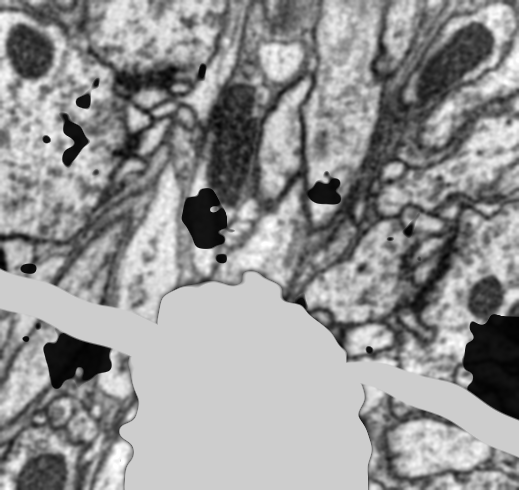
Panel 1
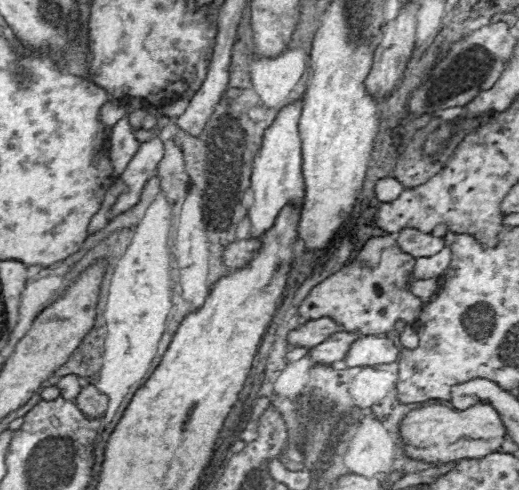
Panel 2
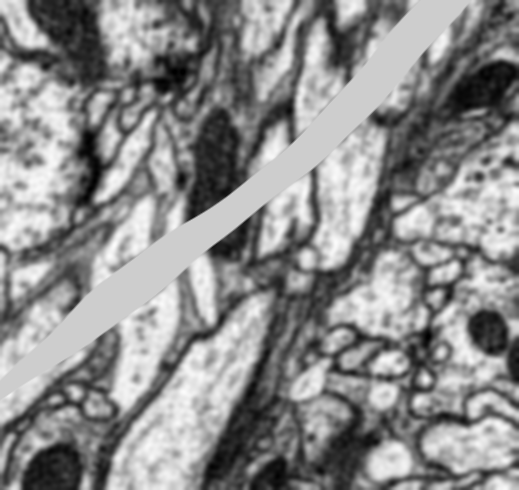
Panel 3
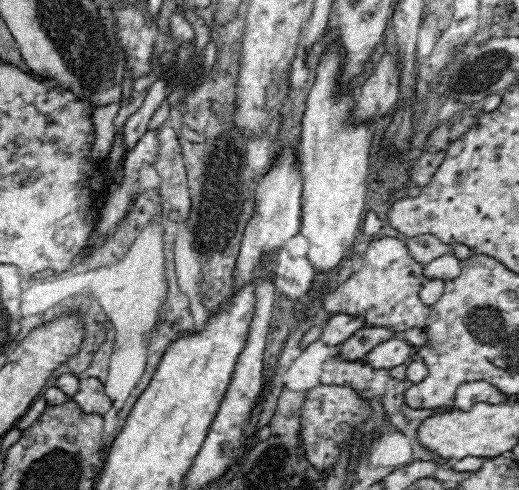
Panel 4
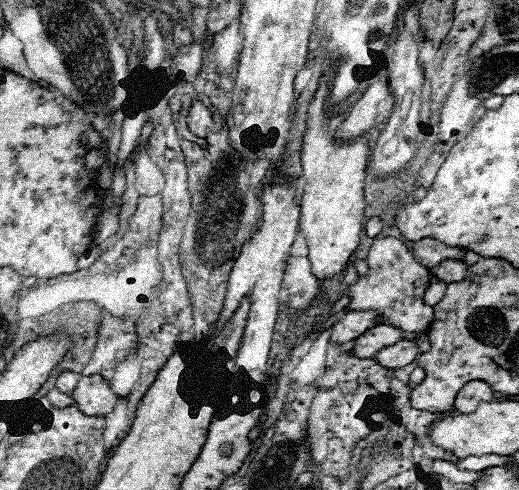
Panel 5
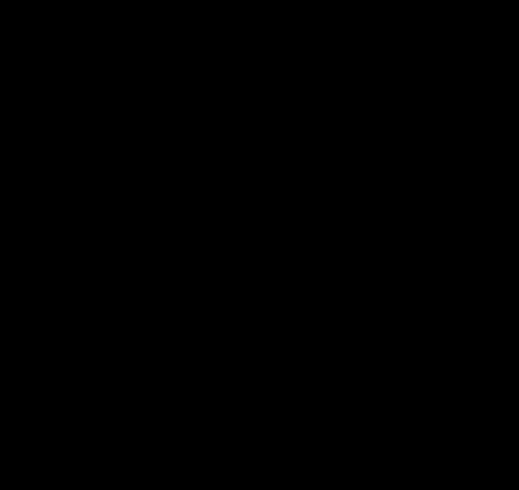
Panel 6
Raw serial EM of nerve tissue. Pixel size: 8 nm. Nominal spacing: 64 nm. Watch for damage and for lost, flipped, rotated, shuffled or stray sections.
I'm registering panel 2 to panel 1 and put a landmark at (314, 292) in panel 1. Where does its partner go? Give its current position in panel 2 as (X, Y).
(311, 300)

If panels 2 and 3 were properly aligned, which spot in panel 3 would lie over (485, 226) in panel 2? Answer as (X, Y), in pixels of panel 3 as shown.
(493, 235)

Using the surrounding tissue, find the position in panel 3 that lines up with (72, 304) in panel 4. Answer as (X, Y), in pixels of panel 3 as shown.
(58, 288)

